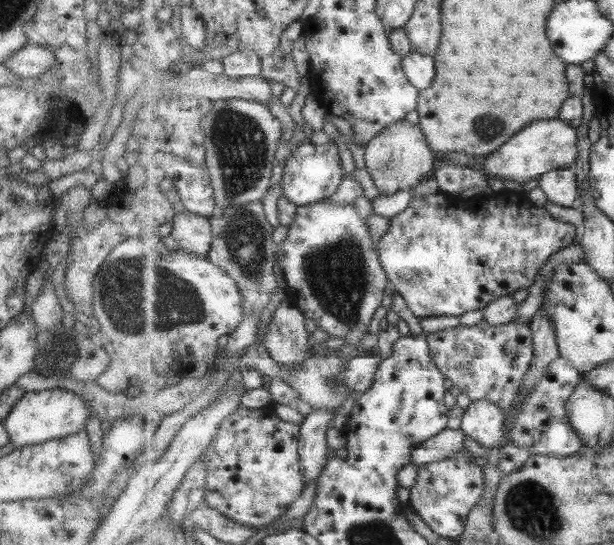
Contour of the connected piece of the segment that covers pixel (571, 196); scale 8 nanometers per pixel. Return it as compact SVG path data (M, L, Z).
M572 168L552 170L541 176L539 182L539 188L551 203L565 208L577 206L580 190L577 175Z

